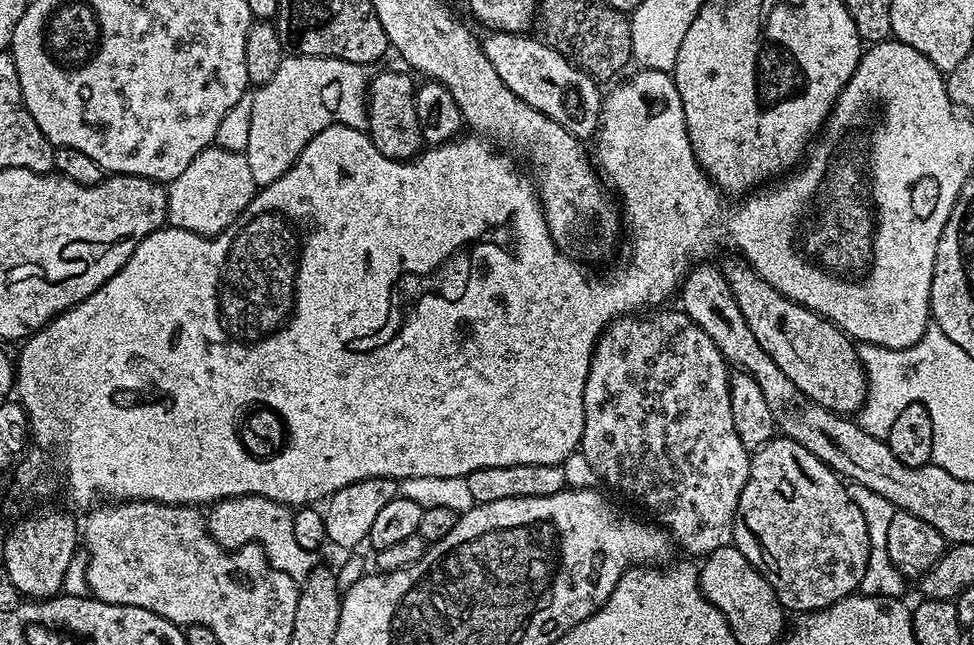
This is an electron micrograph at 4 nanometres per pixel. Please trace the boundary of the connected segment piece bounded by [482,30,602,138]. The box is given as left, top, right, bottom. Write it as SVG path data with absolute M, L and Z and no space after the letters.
M495 30L487 35L482 40L486 58L490 58L494 70L498 70L498 78L502 78L502 82L506 82L506 86L522 98L522 102L534 106L534 110L561 124L572 136L595 137L602 107L601 85L595 76L583 72L577 64L571 64L543 39L535 40L535 35Z

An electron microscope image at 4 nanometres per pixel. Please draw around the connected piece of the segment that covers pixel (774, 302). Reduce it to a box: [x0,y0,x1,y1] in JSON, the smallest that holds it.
[722,255,868,413]

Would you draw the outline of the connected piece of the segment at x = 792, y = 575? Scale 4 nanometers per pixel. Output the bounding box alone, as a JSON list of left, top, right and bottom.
[732,434,870,613]

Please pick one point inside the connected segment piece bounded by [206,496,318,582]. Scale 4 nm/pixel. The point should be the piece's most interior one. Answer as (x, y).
(235, 520)

